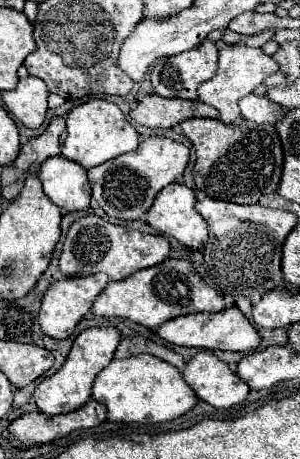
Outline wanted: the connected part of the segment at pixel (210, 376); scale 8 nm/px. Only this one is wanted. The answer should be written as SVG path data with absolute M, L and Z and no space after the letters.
M198 352L182 372L196 396L214 408L232 408L246 400L250 388L212 352Z

